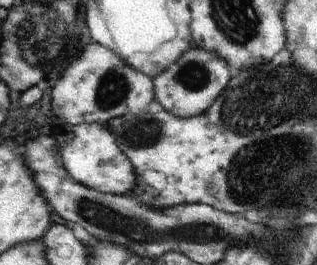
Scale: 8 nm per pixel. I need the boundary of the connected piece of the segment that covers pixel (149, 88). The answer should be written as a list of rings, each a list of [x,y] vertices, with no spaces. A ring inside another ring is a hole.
[[[92,41],[81,48],[81,54],[73,58],[71,66],[65,68],[65,72],[57,80],[57,86],[52,88],[52,122],[60,127],[67,123],[78,125],[109,122],[117,116],[130,118],[154,110],[155,100],[154,84],[150,76],[123,62],[119,55],[111,52],[106,46]]]

